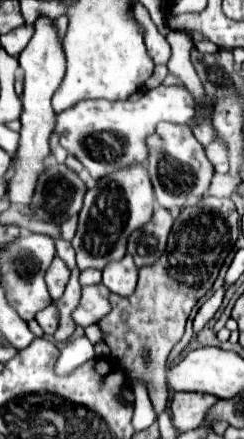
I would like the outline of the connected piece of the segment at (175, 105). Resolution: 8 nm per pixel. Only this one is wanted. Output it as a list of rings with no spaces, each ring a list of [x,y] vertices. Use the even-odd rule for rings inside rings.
[[[159,85],[151,91],[147,91],[139,101],[83,101],[77,103],[75,107],[59,113],[57,117],[57,133],[59,133],[59,143],[73,153],[91,173],[93,179],[107,177],[119,169],[131,167],[131,165],[147,165],[147,137],[155,133],[155,125],[161,121],[169,123],[189,123],[195,117],[195,99],[185,87],[165,87]]]

